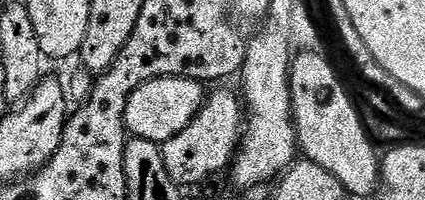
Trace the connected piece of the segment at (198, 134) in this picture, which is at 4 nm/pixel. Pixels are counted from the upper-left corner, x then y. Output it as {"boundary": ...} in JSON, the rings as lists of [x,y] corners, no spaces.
{"boundary":[[[231,91],[210,92],[192,123],[162,144],[165,169],[169,169],[169,177],[175,183],[203,183],[210,175],[226,172],[232,166],[245,128],[245,107],[240,96],[236,92],[235,95]]]}

